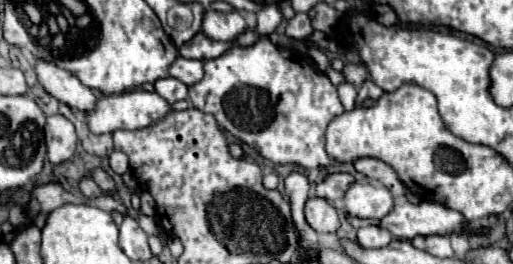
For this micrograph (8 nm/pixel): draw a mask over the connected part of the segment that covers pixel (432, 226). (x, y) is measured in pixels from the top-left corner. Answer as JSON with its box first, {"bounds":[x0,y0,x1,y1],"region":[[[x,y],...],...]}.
{"bounds":[380,201,470,239],"region":[[[400,201],[394,209],[380,219],[380,227],[388,229],[398,239],[414,239],[416,235],[446,235],[446,233],[470,233],[464,229],[468,221],[446,205],[422,201],[418,205]]]}

